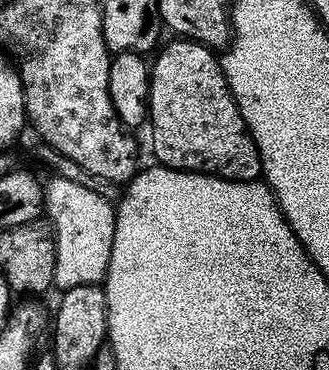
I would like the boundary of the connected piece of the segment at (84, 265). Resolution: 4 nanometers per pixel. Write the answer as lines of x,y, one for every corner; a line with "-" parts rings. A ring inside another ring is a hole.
54,175
44,183
44,215
54,229
56,269
54,287
67,291
76,285
101,284
110,268
116,207
98,192

